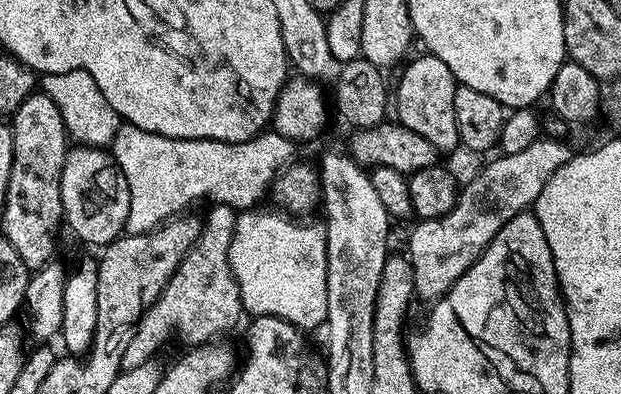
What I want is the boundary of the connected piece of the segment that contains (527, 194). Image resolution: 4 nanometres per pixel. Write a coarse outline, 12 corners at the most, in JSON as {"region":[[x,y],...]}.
{"region":[[561,139],[497,158],[407,260],[436,303],[570,159]]}

